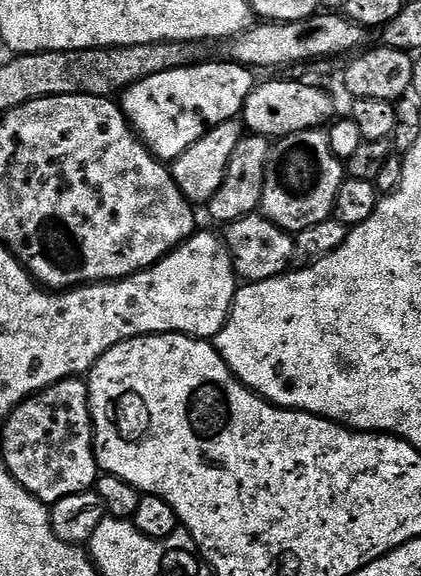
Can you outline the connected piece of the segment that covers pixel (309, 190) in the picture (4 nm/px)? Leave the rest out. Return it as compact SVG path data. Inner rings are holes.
M324 128L278 137L270 144L269 158L265 160L260 216L294 235L307 227L315 227L315 223L323 223L332 218L335 195L342 180L342 162L329 150L329 134Z

